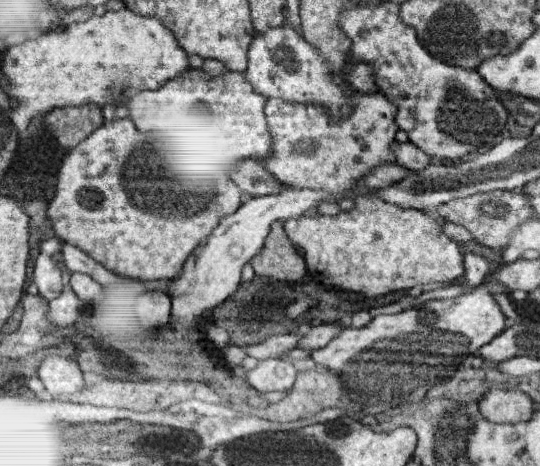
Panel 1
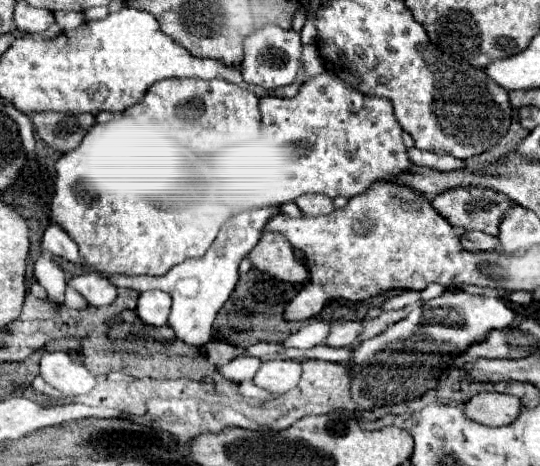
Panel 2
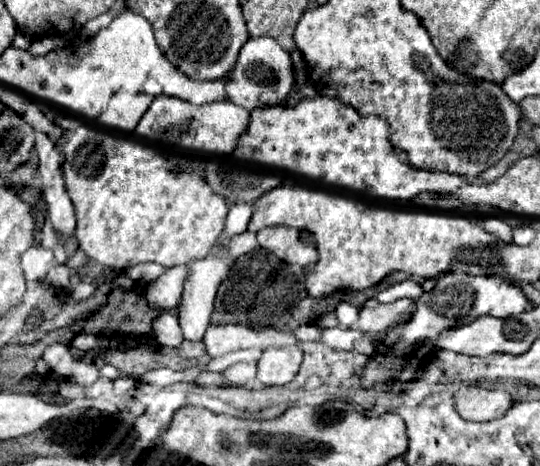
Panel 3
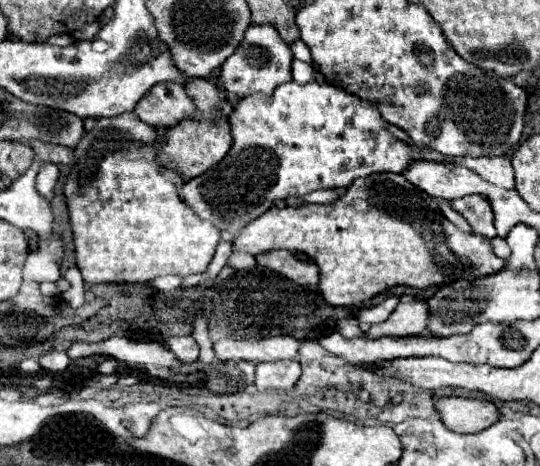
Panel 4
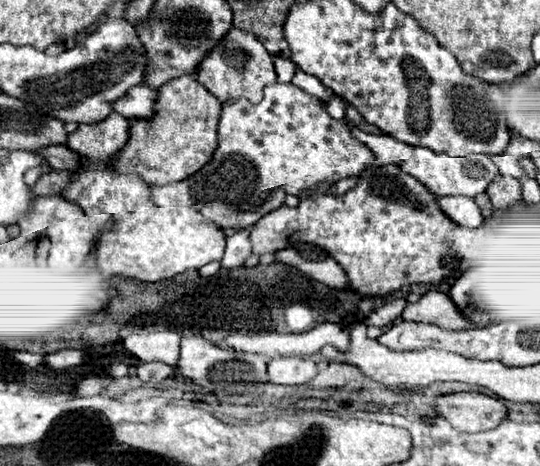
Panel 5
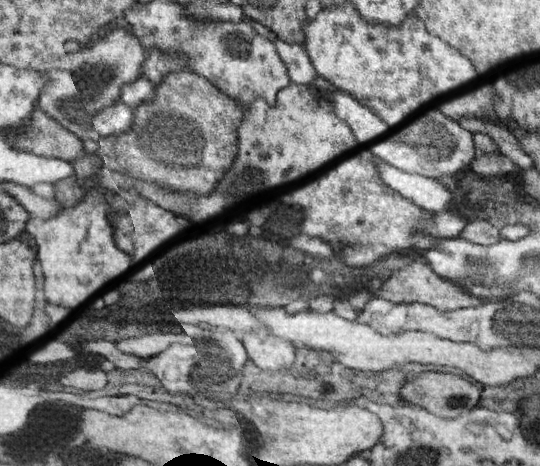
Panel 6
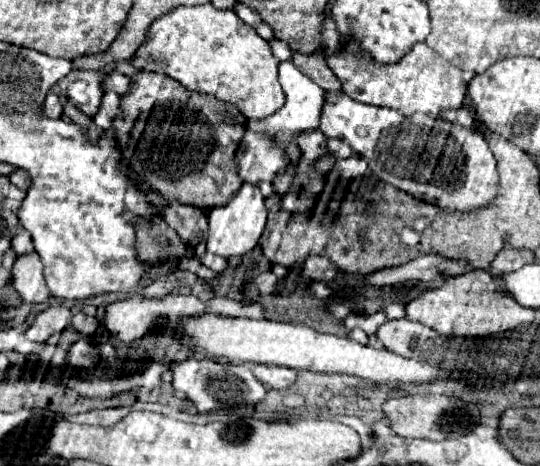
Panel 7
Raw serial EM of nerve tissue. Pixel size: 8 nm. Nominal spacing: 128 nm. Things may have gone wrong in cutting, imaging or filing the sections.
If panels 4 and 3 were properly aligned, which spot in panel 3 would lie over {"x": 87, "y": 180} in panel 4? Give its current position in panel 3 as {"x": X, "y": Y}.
{"x": 92, "y": 158}

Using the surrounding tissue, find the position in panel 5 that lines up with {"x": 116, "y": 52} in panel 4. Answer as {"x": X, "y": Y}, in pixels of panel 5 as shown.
{"x": 103, "y": 55}

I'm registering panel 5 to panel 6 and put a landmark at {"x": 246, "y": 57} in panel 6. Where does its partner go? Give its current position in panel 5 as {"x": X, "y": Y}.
{"x": 233, "y": 62}

